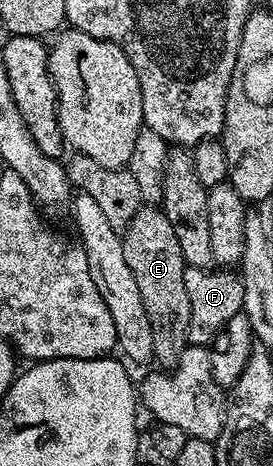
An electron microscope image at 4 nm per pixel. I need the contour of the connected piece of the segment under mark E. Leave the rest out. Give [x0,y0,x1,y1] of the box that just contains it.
[121,204,190,367]

